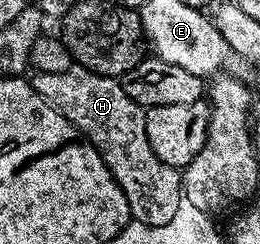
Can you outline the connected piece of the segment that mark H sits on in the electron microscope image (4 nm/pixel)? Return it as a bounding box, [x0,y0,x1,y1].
[29,65,185,227]

